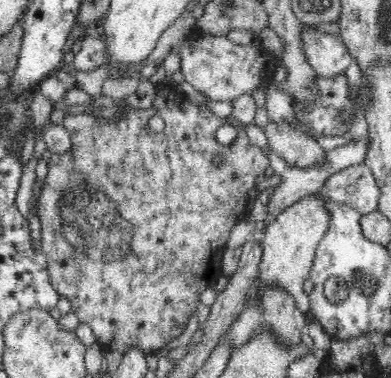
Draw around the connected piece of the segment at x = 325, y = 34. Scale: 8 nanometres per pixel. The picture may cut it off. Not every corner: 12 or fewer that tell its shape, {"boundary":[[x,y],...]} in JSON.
{"boundary":[[302,23],[317,76],[345,74],[352,56],[337,30]]}

